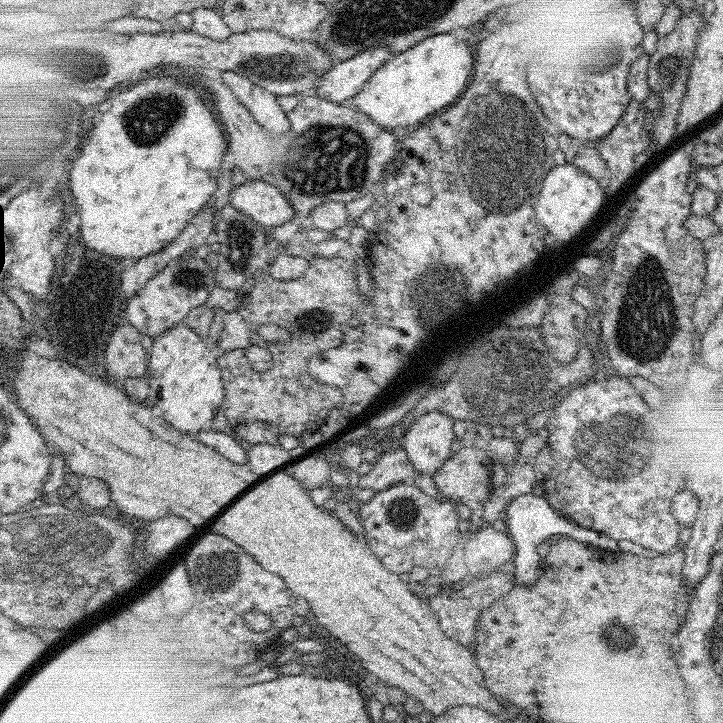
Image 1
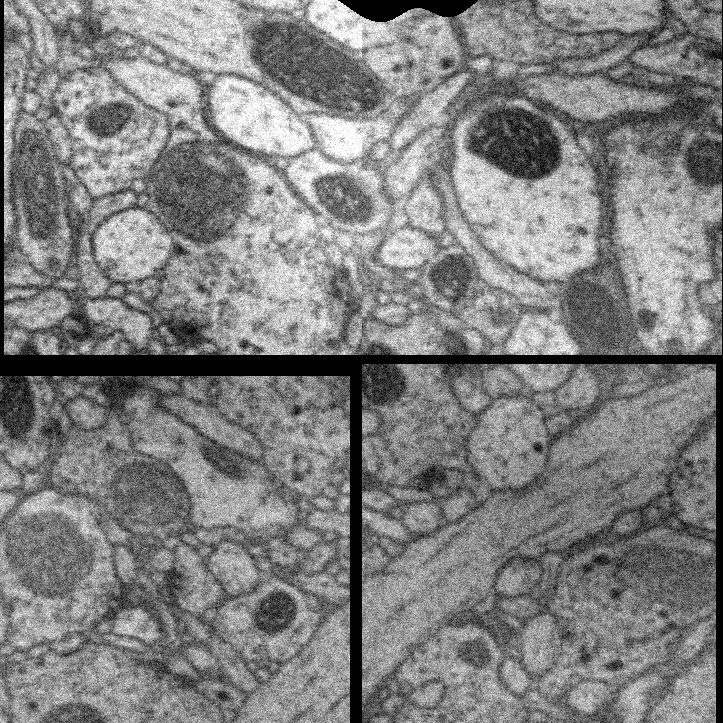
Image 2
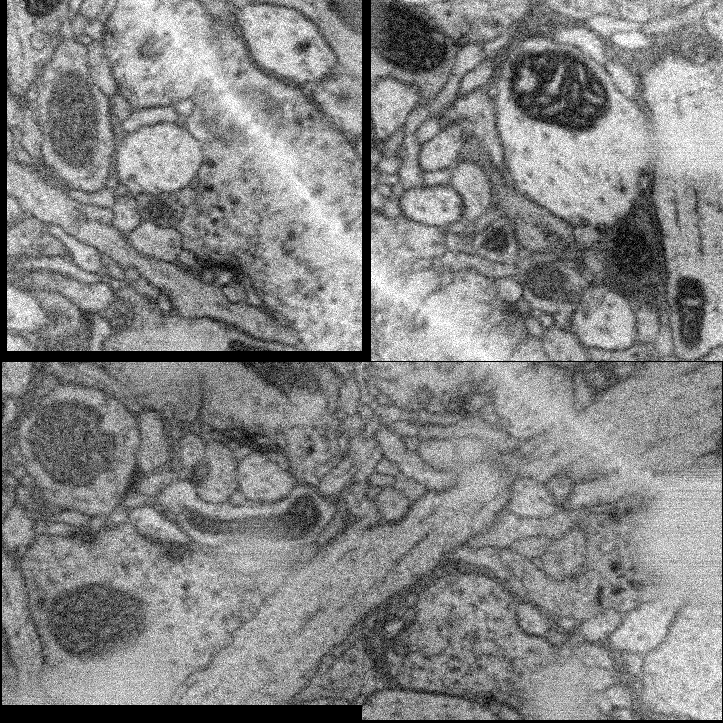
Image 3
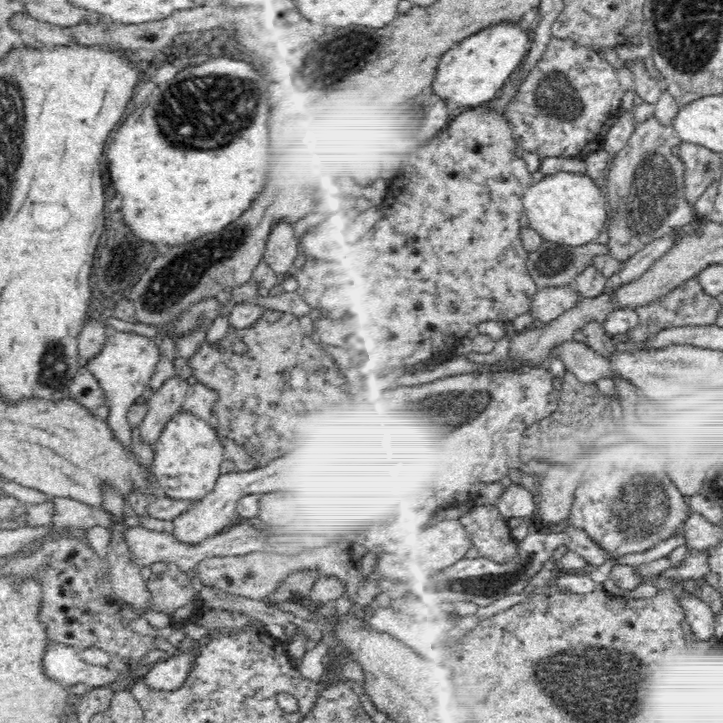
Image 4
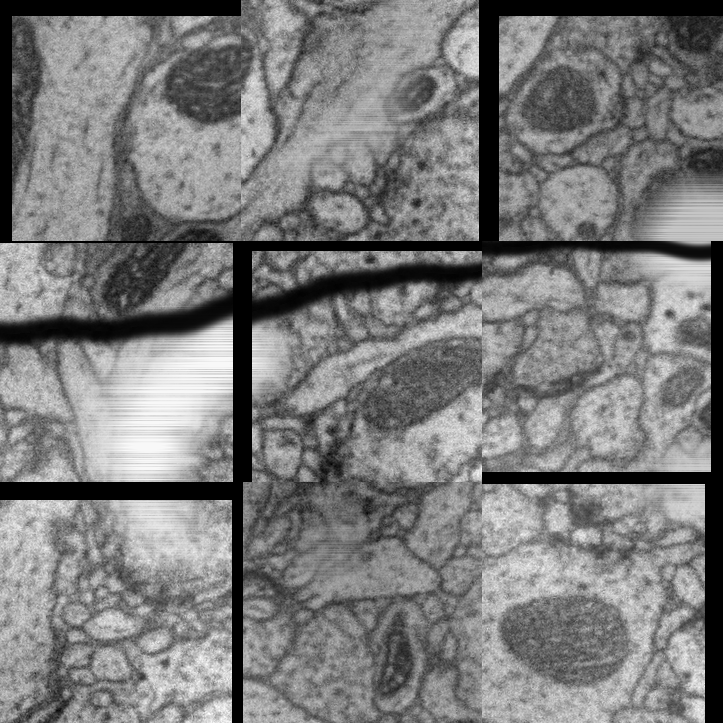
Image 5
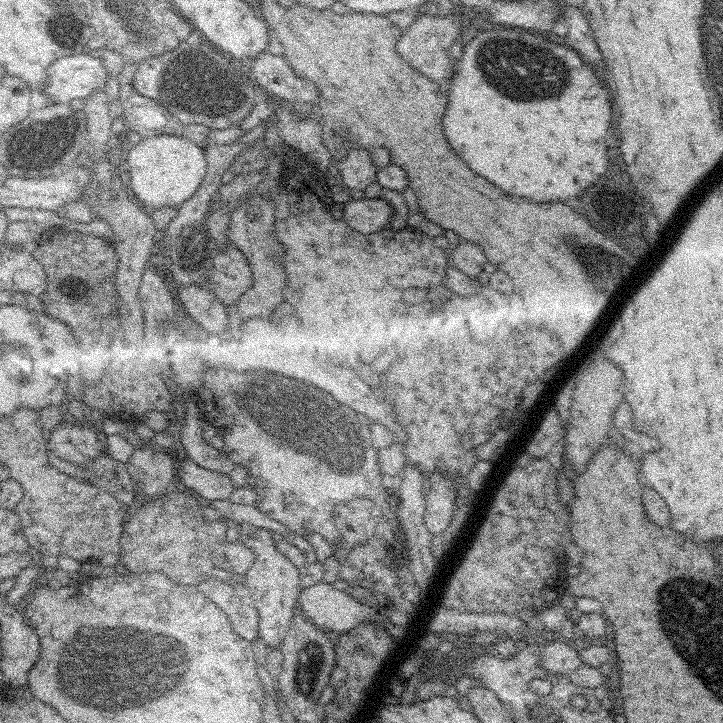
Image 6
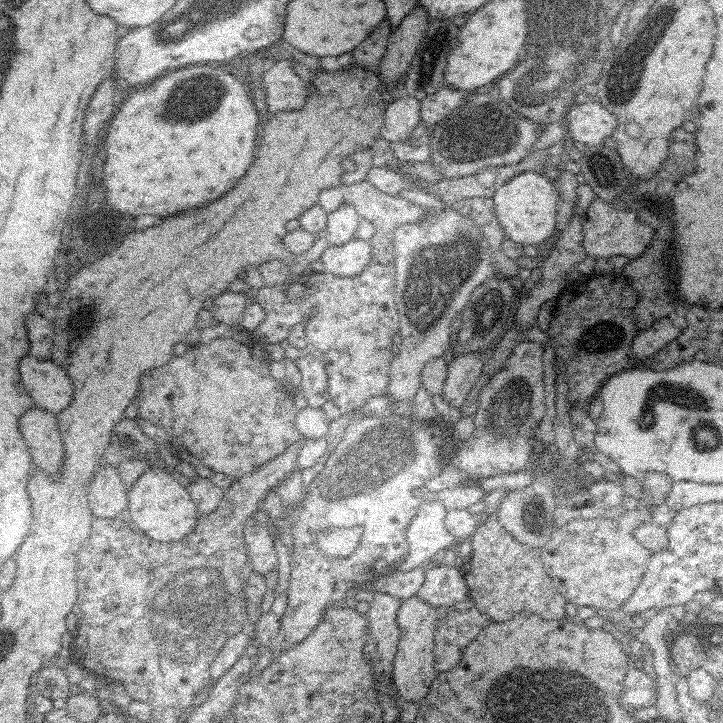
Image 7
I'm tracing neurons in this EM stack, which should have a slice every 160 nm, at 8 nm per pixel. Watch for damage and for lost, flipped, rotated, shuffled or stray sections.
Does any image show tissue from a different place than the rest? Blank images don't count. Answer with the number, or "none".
none

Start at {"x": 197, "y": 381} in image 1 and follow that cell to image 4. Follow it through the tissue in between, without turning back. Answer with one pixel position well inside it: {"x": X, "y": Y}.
{"x": 188, "y": 458}

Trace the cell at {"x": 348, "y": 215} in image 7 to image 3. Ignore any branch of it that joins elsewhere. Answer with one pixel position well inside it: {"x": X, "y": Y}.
{"x": 391, "y": 100}

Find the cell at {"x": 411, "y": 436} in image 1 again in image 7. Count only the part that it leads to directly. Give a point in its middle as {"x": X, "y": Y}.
{"x": 413, "y": 668}

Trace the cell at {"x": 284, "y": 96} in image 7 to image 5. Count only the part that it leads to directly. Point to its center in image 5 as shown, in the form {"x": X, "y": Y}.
{"x": 279, "y": 22}

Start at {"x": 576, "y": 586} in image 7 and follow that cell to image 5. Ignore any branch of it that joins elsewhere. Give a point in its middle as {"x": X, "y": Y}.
{"x": 672, "y": 382}

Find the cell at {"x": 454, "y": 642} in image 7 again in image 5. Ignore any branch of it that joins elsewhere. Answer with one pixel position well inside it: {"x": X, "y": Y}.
{"x": 458, "y": 573}

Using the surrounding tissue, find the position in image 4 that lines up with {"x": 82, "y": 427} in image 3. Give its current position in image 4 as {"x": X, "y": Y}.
{"x": 622, "y": 489}

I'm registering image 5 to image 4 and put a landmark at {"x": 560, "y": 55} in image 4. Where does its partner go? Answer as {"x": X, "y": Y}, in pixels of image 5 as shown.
{"x": 568, "y": 48}

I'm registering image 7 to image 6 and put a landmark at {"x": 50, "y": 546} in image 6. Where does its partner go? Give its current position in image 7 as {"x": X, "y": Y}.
{"x": 619, "y": 587}

